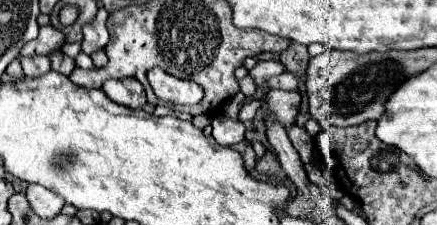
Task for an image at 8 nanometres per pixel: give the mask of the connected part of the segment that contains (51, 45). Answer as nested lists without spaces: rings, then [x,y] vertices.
[[[41,26],[39,36],[31,42],[27,42],[21,50],[21,56],[37,56],[37,54],[51,54],[53,50],[61,48],[65,42],[63,34],[55,30],[53,26]]]

